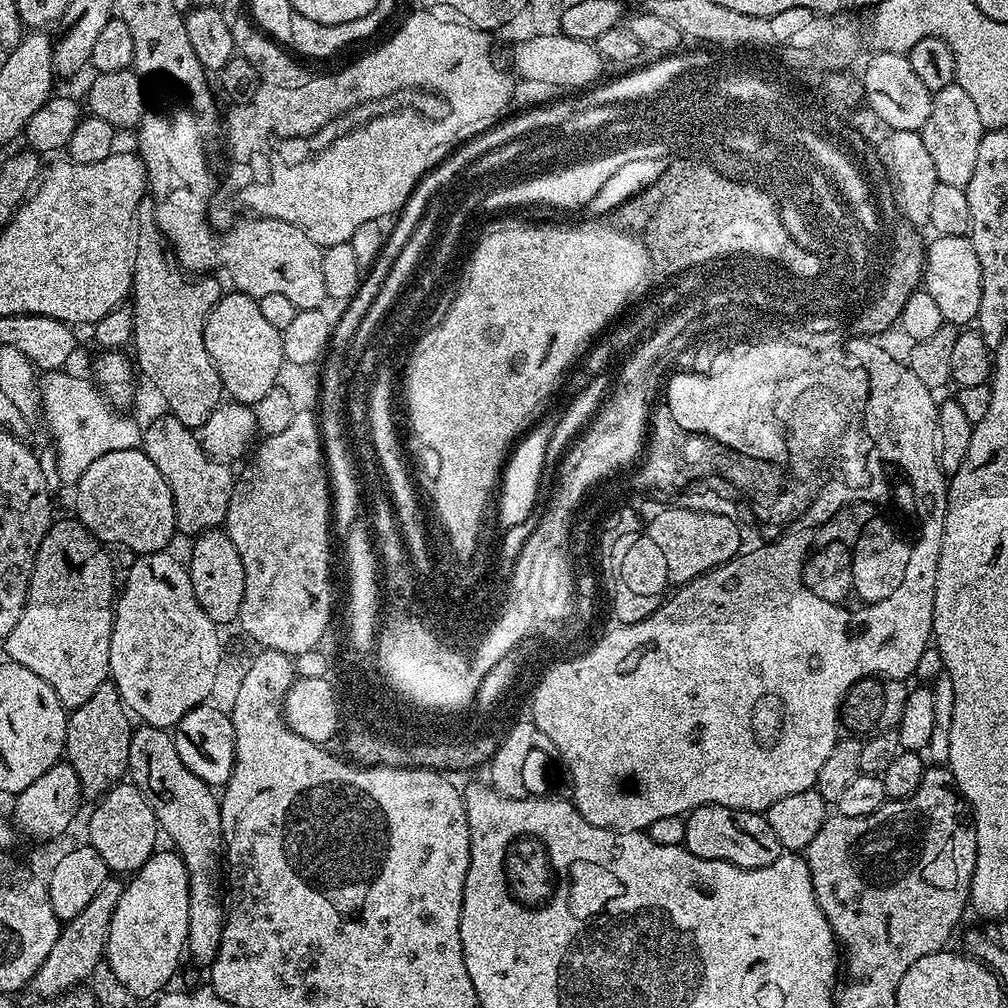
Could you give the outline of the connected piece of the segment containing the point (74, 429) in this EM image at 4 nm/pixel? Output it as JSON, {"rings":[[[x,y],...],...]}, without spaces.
{"rings":[[[68,370],[45,371],[39,377],[40,410],[42,420],[52,431],[56,443],[56,456],[60,459],[60,480],[68,486],[75,486],[82,478],[86,466],[102,454],[110,454],[123,448],[140,448],[142,428],[128,416],[119,416],[91,379],[71,376]]]}

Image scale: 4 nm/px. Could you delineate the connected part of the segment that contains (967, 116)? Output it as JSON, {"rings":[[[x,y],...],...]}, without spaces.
{"rings":[[[953,82],[932,93],[930,116],[920,127],[919,134],[930,159],[934,161],[934,172],[939,183],[967,188],[974,174],[974,161],[978,159],[978,142],[982,142],[985,131],[974,101],[960,84]]]}

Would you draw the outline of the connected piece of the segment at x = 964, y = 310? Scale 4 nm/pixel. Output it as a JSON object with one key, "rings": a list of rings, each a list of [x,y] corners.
{"rings":[[[936,236],[927,241],[922,288],[934,298],[947,323],[968,326],[975,321],[978,302],[982,302],[982,270],[967,236]]]}

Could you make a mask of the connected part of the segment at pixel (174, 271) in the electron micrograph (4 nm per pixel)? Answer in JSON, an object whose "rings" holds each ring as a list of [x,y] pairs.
{"rings":[[[145,194],[134,206],[131,239],[134,241],[134,251],[130,256],[130,307],[134,318],[134,330],[131,343],[136,344],[134,364],[140,372],[156,387],[156,392],[168,403],[167,411],[182,426],[199,430],[210,418],[211,412],[221,403],[224,387],[218,378],[218,370],[206,354],[204,327],[212,307],[220,301],[222,289],[212,274],[204,274],[199,278],[189,278],[179,264],[170,255],[170,245],[160,233],[156,221],[156,201],[151,195]]]}

